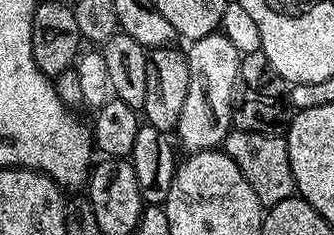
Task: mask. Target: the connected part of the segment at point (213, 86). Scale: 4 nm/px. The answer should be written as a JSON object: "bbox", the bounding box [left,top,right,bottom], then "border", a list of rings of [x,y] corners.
{"bbox":[177,32,241,152],"border":[[[216,32],[190,43],[186,47],[185,53],[189,64],[189,92],[185,96],[185,105],[181,108],[181,120],[177,127],[180,142],[178,145],[180,147],[183,145],[187,152],[213,150],[222,147],[228,130],[232,129],[233,126],[231,99],[236,97],[235,83],[239,81],[241,50],[235,47],[233,39],[226,38],[223,32]]]}

